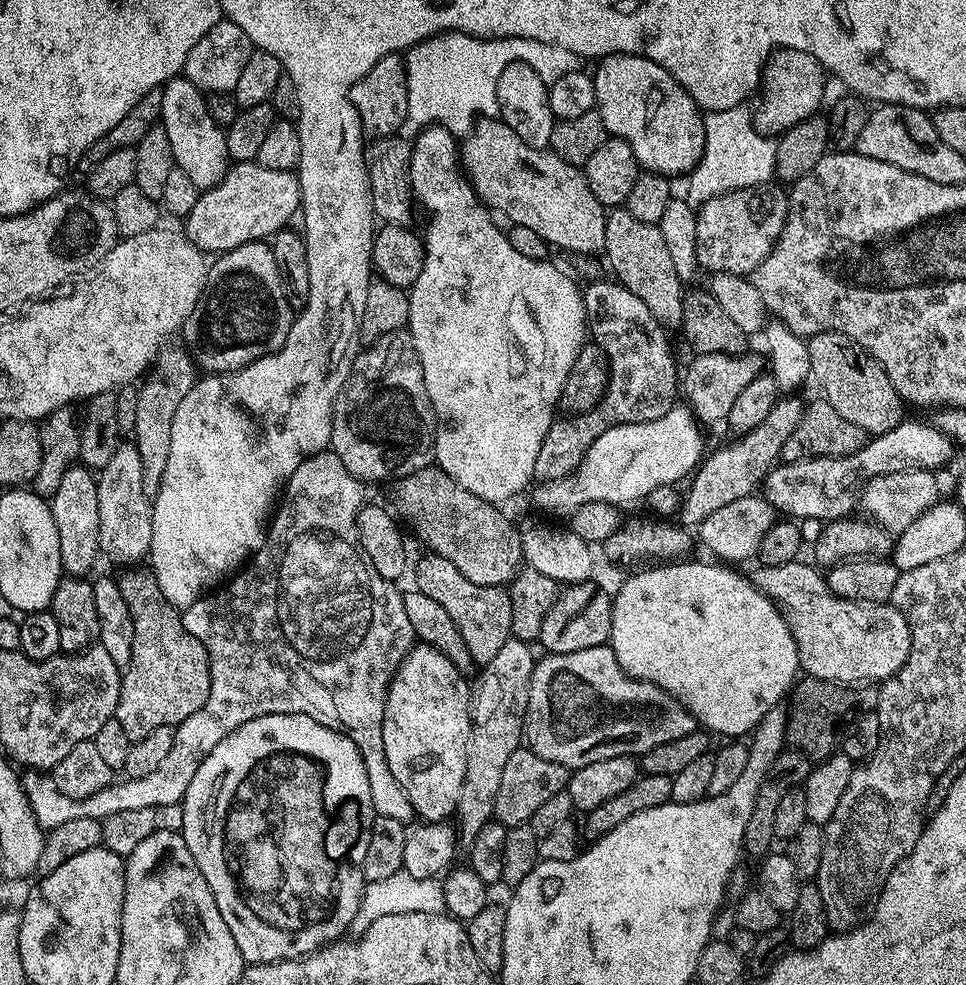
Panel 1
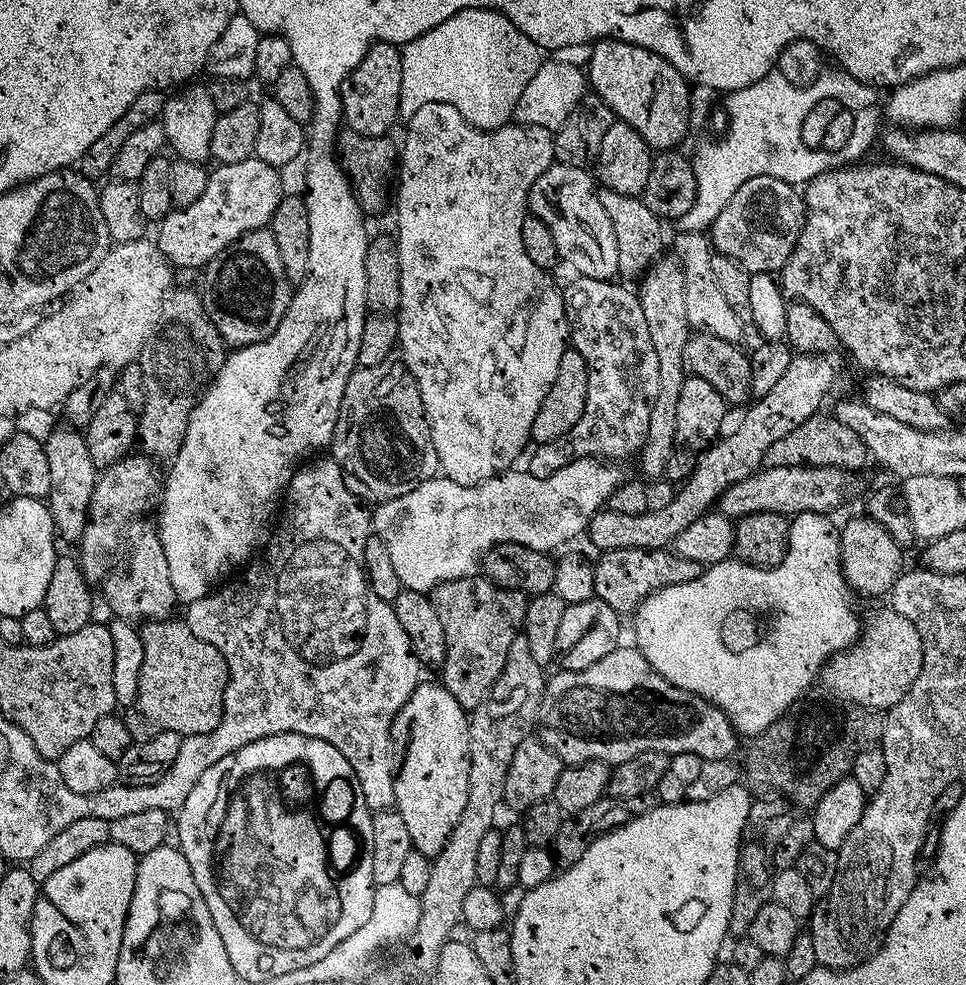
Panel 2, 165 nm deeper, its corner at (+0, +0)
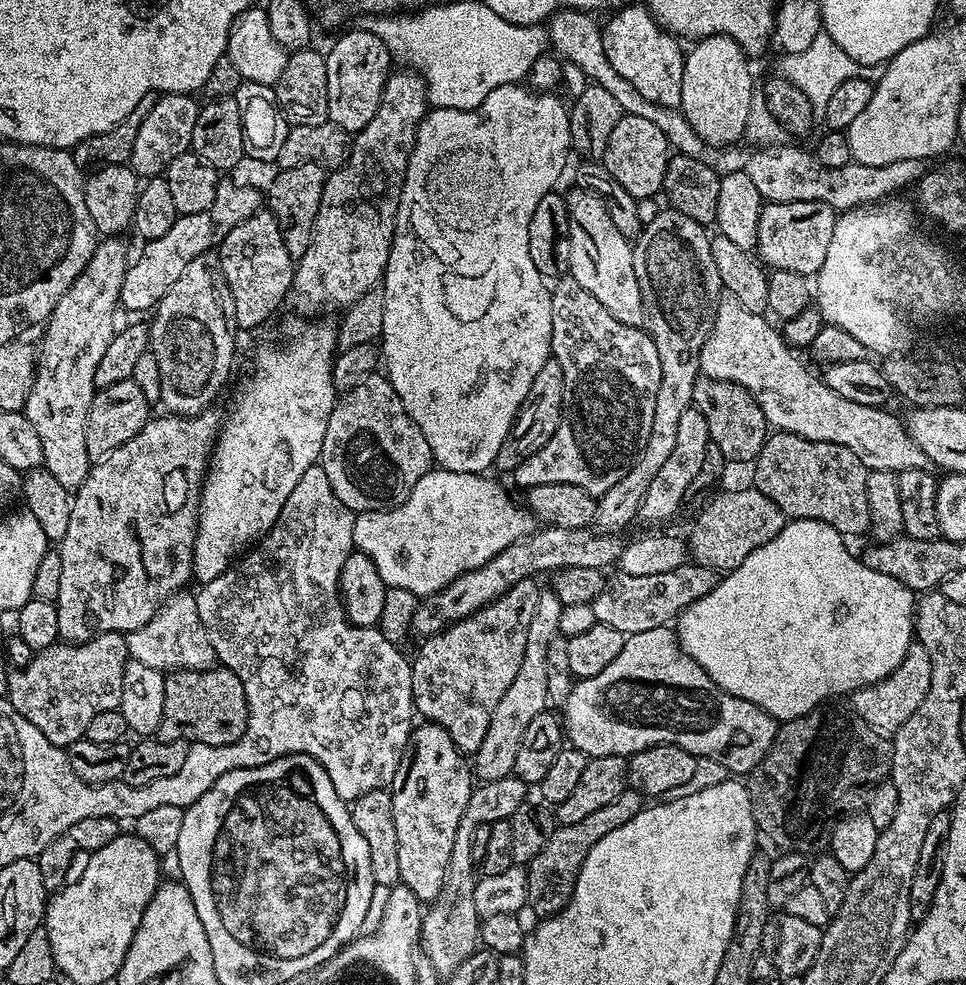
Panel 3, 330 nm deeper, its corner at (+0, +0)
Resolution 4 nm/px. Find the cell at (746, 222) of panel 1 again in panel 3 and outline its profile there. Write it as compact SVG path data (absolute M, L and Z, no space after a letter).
M792 201L765 203L758 218L755 255L769 269L790 270L812 278L826 262L826 249L834 238L834 226L838 212L826 202Z

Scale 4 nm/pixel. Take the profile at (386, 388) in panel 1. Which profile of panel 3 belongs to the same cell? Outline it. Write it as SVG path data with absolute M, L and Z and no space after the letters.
M387 375L367 376L337 399L326 422L318 466L326 470L334 494L354 514L396 508L406 502L414 482L433 464L430 442L402 406L402 398Z

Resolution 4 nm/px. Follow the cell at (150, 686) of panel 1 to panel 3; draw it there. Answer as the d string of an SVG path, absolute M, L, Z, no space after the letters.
M217 666L207 668L204 672L177 670L165 675L164 685L166 686L166 702L162 704L164 717L160 723L159 739L187 740L189 745L226 746L238 742L238 738L246 734L246 722L248 721L246 690L242 690L242 682L238 674L234 674L230 669Z

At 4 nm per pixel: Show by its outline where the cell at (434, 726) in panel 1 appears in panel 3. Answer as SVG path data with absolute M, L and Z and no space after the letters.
M420 722L408 735L406 746L400 750L398 770L390 785L394 802L394 830L398 833L398 874L400 883L404 884L422 902L433 902L442 890L450 861L450 852L454 845L454 836L462 819L466 804L474 789L474 772L466 761L465 753L454 746L450 734L442 726Z

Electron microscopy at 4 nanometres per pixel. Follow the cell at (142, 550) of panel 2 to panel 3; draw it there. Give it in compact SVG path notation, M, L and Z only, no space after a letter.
M181 590L175 596L168 597L154 614L154 618L150 618L146 626L127 633L126 639L131 659L165 674L177 670L204 672L218 664L214 646L206 634L206 626L202 626L202 618L198 618L196 597L188 590Z

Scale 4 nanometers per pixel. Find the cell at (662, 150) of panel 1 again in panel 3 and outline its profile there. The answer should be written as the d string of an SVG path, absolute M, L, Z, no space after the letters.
M636 4L613 11L608 25L603 25L606 58L616 73L642 94L642 98L658 106L679 109L685 49L680 49L681 41L671 32L665 32L647 8Z

